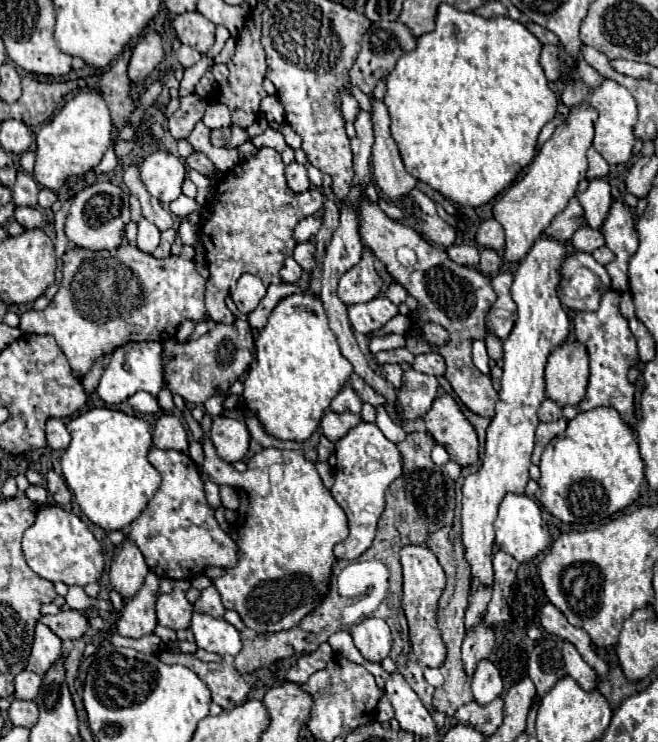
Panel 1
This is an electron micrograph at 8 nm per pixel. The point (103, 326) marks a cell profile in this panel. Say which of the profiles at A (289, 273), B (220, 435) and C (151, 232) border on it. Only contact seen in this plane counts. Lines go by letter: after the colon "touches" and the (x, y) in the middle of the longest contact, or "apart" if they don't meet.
A: apart
B: apart
C: touches (142, 250)

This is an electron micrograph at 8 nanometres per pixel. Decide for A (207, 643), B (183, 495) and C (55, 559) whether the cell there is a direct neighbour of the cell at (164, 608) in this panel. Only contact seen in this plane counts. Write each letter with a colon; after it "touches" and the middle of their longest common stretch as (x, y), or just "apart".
A: touches (191, 619)
B: touches (182, 579)
C: apart

